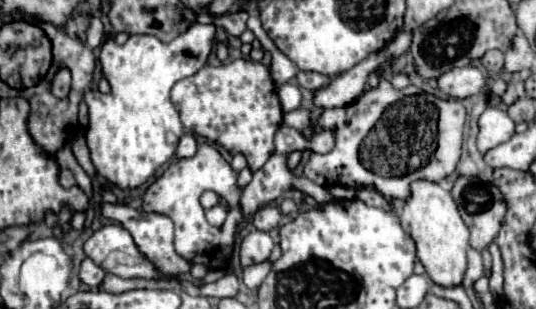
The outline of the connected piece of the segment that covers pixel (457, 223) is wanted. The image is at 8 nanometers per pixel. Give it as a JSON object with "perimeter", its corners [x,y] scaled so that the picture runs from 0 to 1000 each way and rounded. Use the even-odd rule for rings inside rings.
{"perimeter":[[[774,586],[767,599],[767,638],[756,650],[756,670],[744,696],[748,735],[774,780],[778,838],[789,851],[800,903],[819,929],[853,929],[868,890],[871,864],[871,806],[875,806],[875,741],[868,735],[853,663],[838,618],[819,592]]]}

